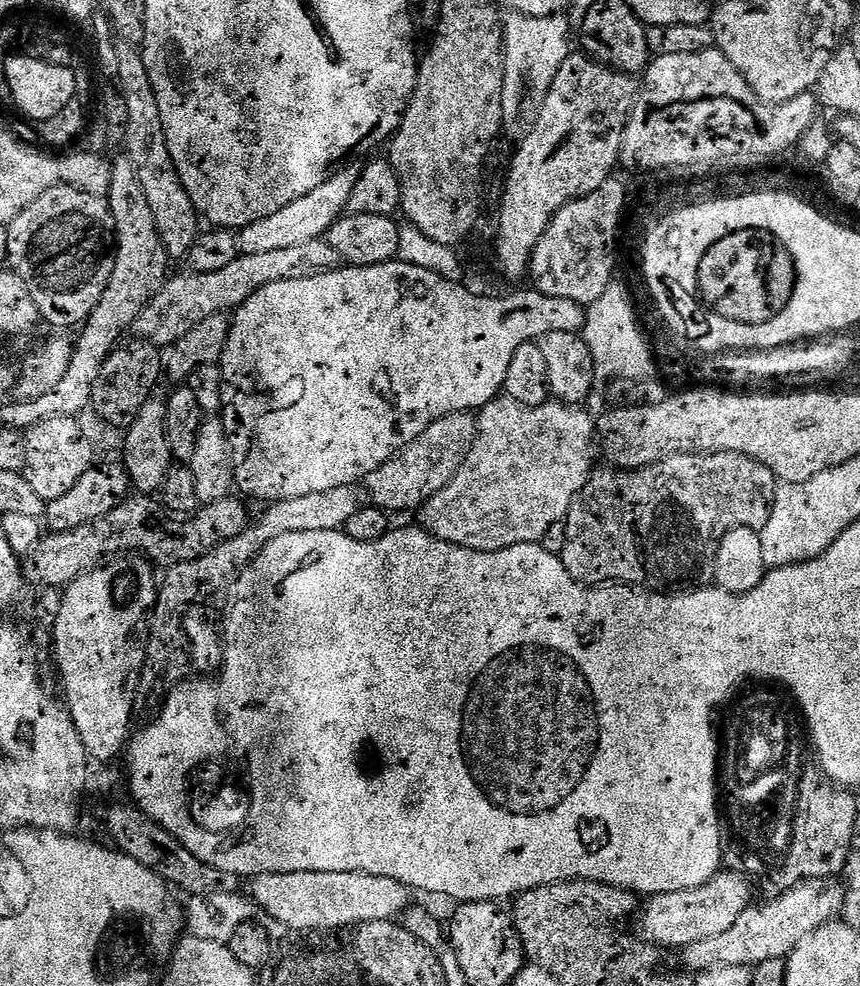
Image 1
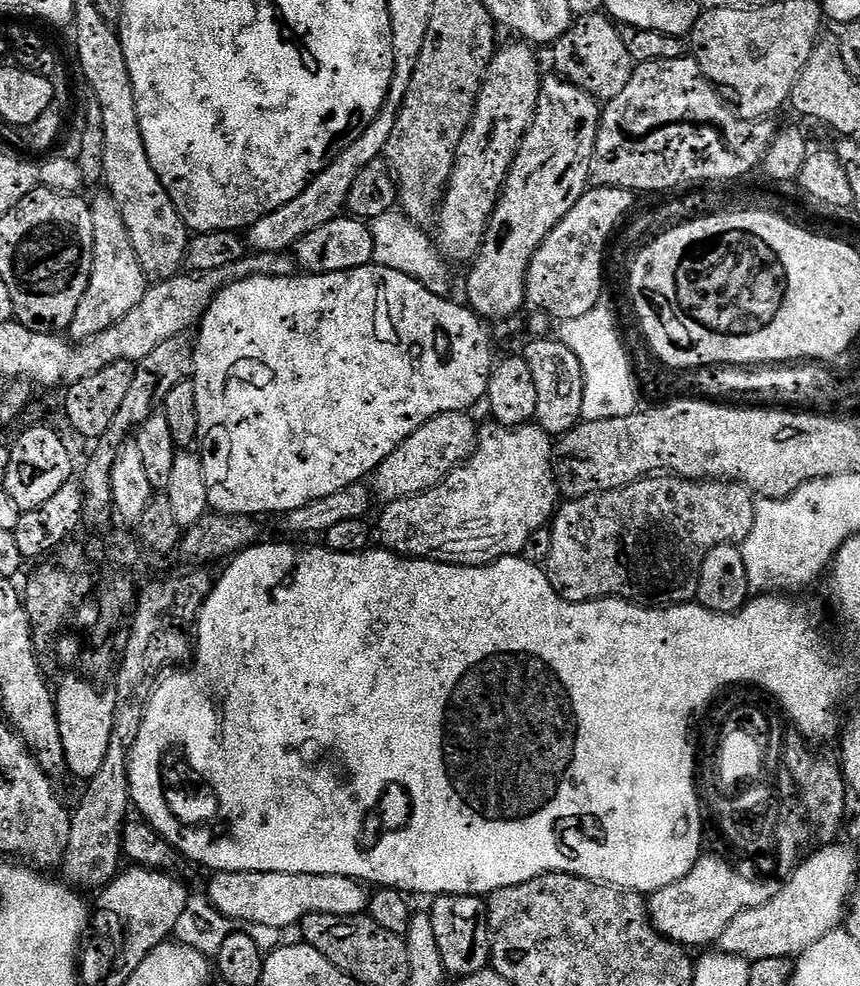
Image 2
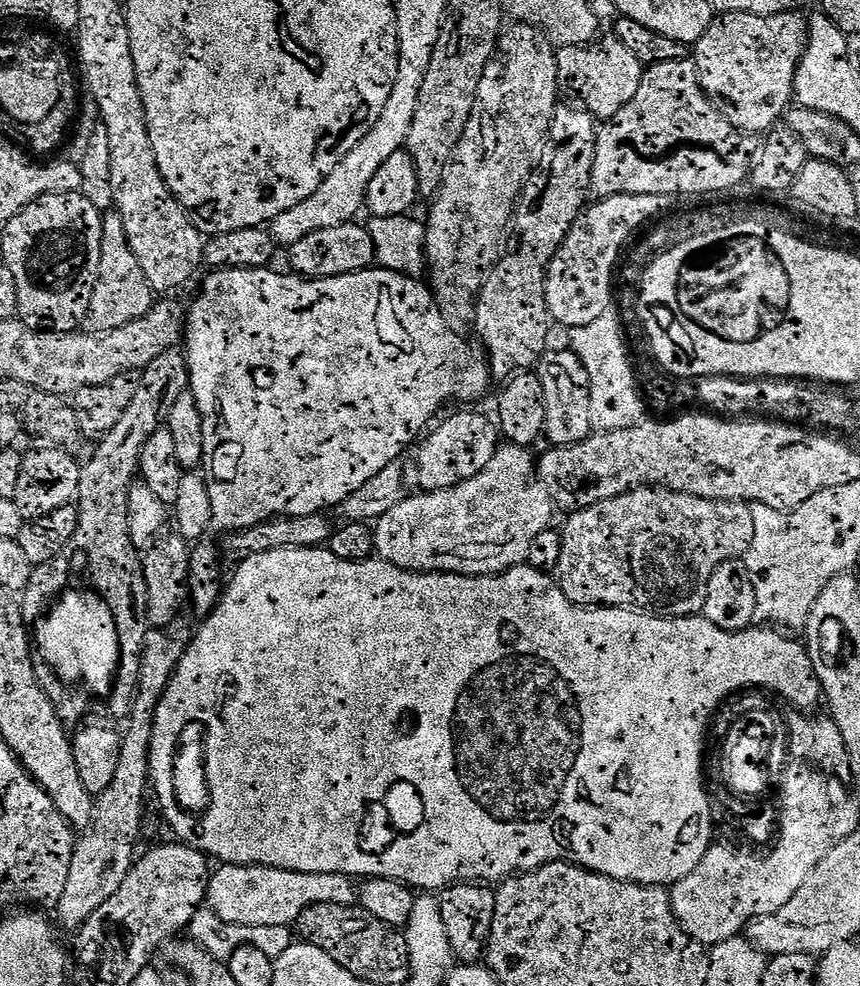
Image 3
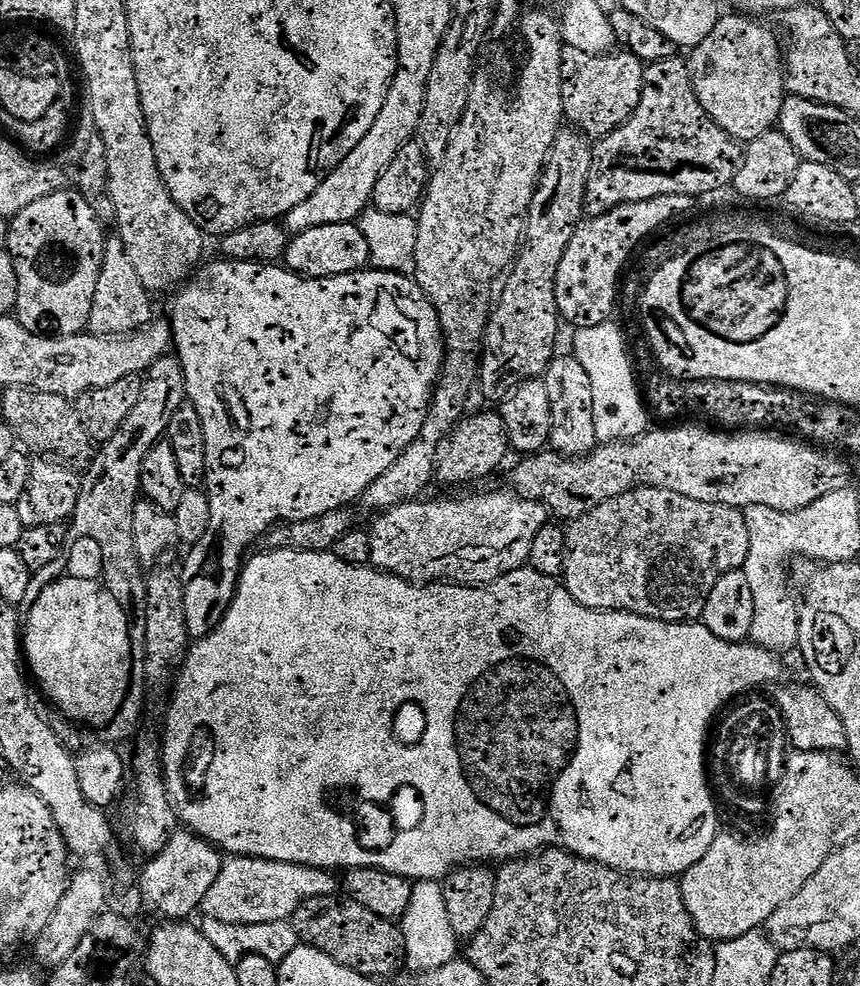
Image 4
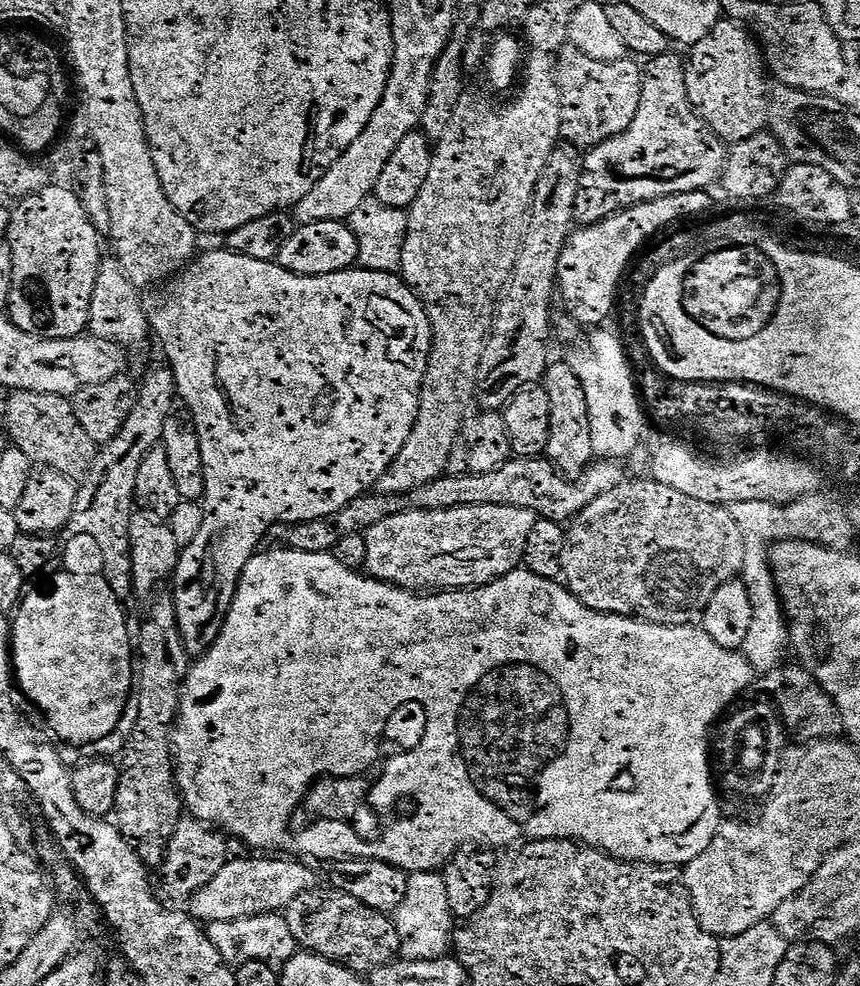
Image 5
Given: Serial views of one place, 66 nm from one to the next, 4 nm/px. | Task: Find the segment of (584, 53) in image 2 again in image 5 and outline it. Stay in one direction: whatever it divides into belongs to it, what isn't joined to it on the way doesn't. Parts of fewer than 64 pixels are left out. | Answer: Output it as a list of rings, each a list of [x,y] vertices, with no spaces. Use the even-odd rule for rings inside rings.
[[[565,46],[561,50],[558,60],[560,109],[562,110],[561,141],[565,145],[568,143],[573,144],[576,148],[591,150],[610,138],[621,136],[630,126],[630,122],[634,122],[634,118],[638,114],[638,106],[644,89],[641,65],[636,65],[634,62],[636,60],[632,58],[615,60],[614,62],[602,62],[582,54],[577,48],[571,46]]]

